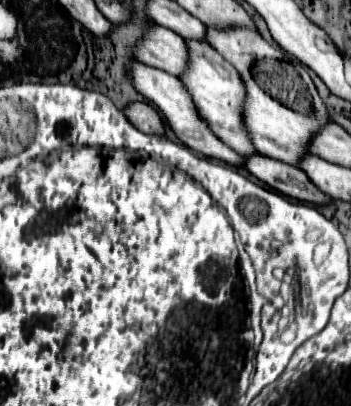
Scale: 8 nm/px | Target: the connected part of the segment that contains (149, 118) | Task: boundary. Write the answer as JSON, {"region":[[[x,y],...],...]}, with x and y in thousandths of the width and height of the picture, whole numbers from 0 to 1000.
{"region":[[[382,251],[359,266],[359,291],[405,325],[416,330],[450,330],[450,335],[473,335],[467,330],[467,300],[456,291],[456,281],[410,251]]]}

